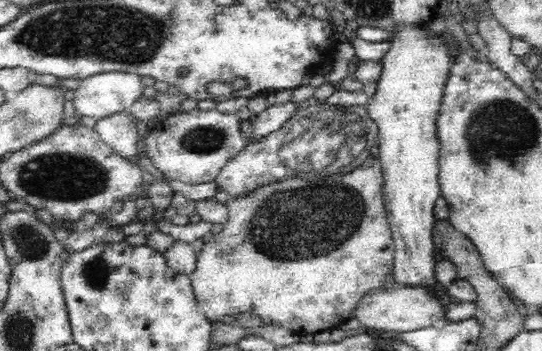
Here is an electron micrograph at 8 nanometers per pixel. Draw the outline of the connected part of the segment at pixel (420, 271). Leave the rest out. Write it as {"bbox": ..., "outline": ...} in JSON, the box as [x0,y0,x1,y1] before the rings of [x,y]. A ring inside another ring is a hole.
{"bbox":[366,26,476,324],"outline":[[[401,26],[395,28],[396,36],[390,42],[389,51],[382,57],[384,69],[377,82],[377,89],[366,106],[371,120],[378,127],[379,161],[383,167],[383,202],[394,239],[394,262],[392,275],[395,284],[425,288],[434,295],[444,309],[444,324],[459,323],[474,317],[476,304],[463,302],[449,294],[448,289],[435,276],[435,203],[442,197],[439,184],[439,159],[441,145],[438,141],[437,117],[444,96],[452,63],[450,52],[440,34],[429,27]]]}

